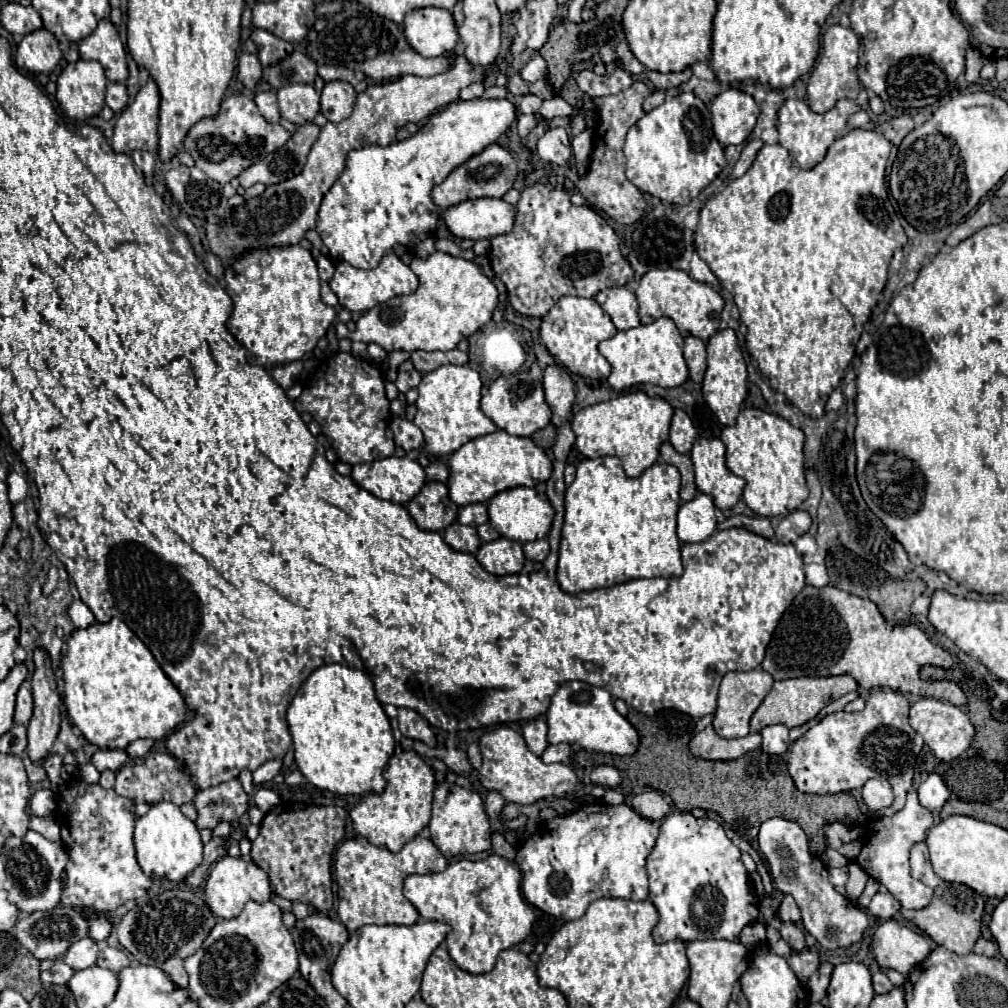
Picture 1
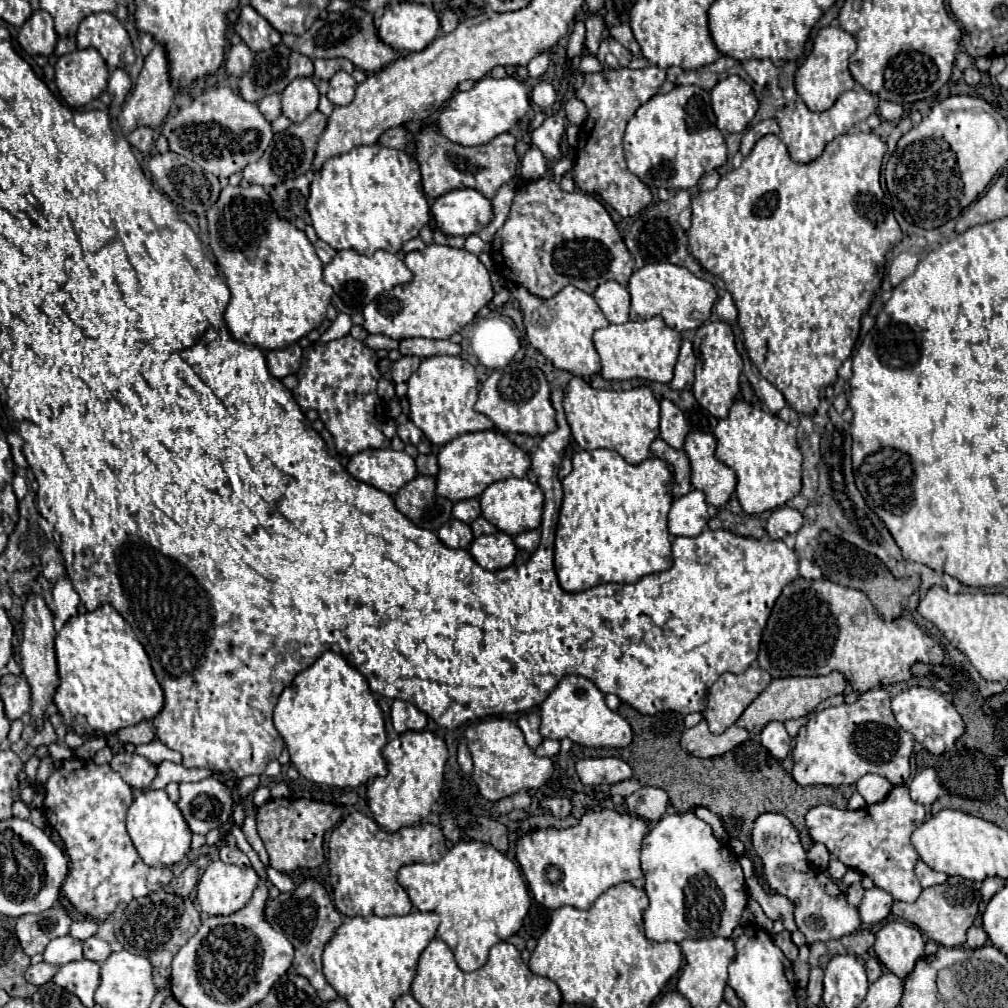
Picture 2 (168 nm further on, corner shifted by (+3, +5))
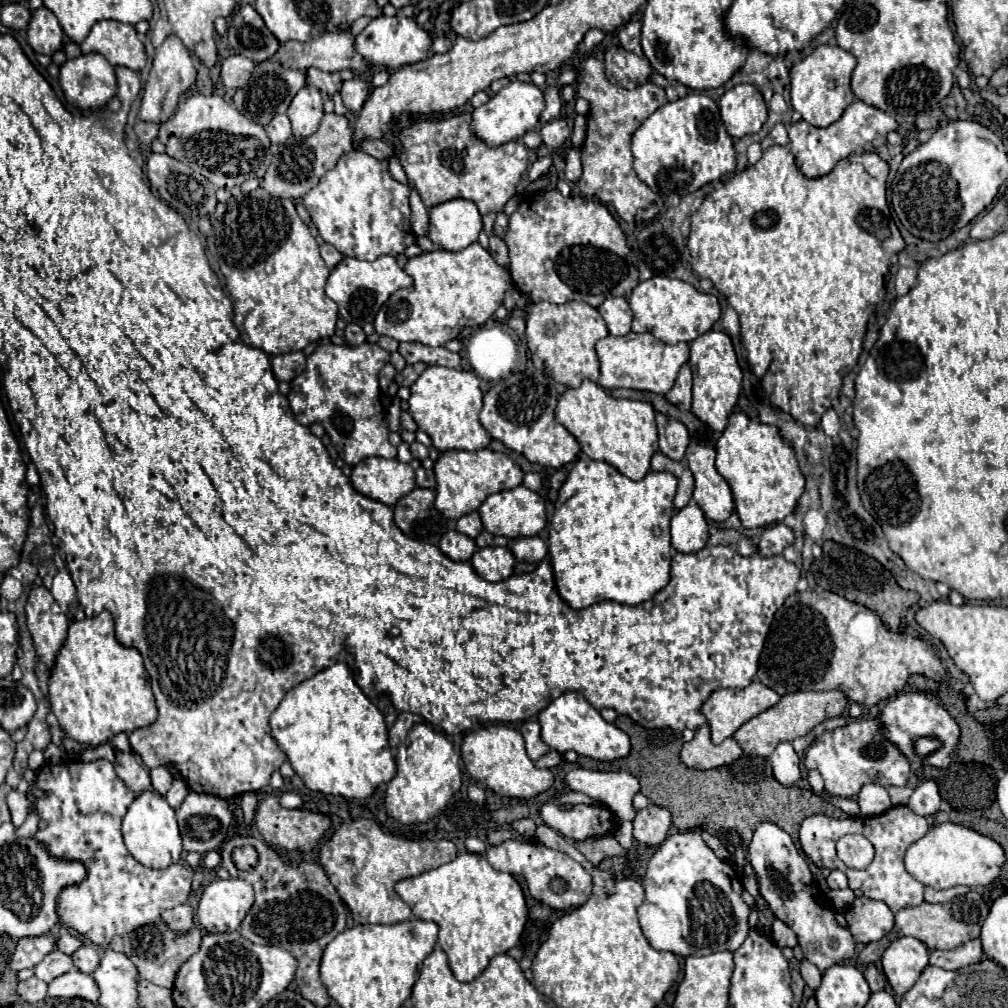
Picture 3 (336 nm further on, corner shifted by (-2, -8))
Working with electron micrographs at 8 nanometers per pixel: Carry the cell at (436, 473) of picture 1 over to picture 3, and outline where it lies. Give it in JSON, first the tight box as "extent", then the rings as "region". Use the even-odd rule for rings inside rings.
{"extent":[416,467,436,489],"region":[[[420,467],[416,471],[416,483],[420,487],[426,487],[426,489],[434,489],[436,487],[436,477],[434,477],[434,471],[432,469],[424,469]]]}

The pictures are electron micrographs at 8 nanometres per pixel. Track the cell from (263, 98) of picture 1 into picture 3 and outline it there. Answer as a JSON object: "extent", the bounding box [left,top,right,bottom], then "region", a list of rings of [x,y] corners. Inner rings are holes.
{"extent":[266,115,292,143],"region":[[[276,115],[266,125],[266,133],[268,133],[268,137],[270,137],[272,143],[284,143],[288,137],[292,137],[292,129],[290,129],[288,115]]]}

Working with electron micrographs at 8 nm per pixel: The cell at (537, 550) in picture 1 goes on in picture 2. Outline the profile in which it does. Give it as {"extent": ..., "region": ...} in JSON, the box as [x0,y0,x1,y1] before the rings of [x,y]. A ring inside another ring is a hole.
{"extent":[515,530,541,552],"region":[[[527,530],[515,536],[515,546],[525,552],[535,552],[539,546],[539,538],[541,538],[539,530]]]}

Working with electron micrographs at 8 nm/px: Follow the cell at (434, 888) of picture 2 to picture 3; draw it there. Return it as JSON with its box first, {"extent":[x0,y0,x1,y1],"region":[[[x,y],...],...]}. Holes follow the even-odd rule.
{"extent":[396,853,528,983],"region":[[[460,853],[452,863],[402,879],[396,893],[418,919],[434,921],[440,927],[438,945],[448,955],[456,979],[464,983],[474,981],[492,957],[517,946],[528,921],[528,905],[520,883],[510,873],[496,871],[478,853]]]}

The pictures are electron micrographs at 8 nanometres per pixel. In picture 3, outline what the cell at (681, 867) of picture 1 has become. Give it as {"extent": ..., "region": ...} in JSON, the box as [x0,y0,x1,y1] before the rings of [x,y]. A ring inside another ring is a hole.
{"extent":[638,831,750,955],"region":[[[680,831],[670,835],[650,857],[646,875],[642,877],[646,899],[638,909],[640,927],[648,943],[658,951],[670,951],[674,955],[710,955],[714,951],[736,951],[748,935],[750,909],[742,899],[742,883],[736,871],[718,859],[706,845],[698,831]]]}

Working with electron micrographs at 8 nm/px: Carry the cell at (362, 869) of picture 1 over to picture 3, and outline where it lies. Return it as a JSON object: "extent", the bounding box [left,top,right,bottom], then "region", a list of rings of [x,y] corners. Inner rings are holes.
{"extent":[320,819,457,925],"region":[[[356,819],[350,823],[342,823],[340,829],[322,845],[320,865],[324,867],[328,879],[336,887],[346,907],[350,909],[354,923],[384,925],[412,919],[410,907],[402,903],[402,899],[394,891],[394,885],[398,881],[450,863],[456,856],[457,847],[450,840],[400,839],[396,835],[384,833],[372,819]]]}

